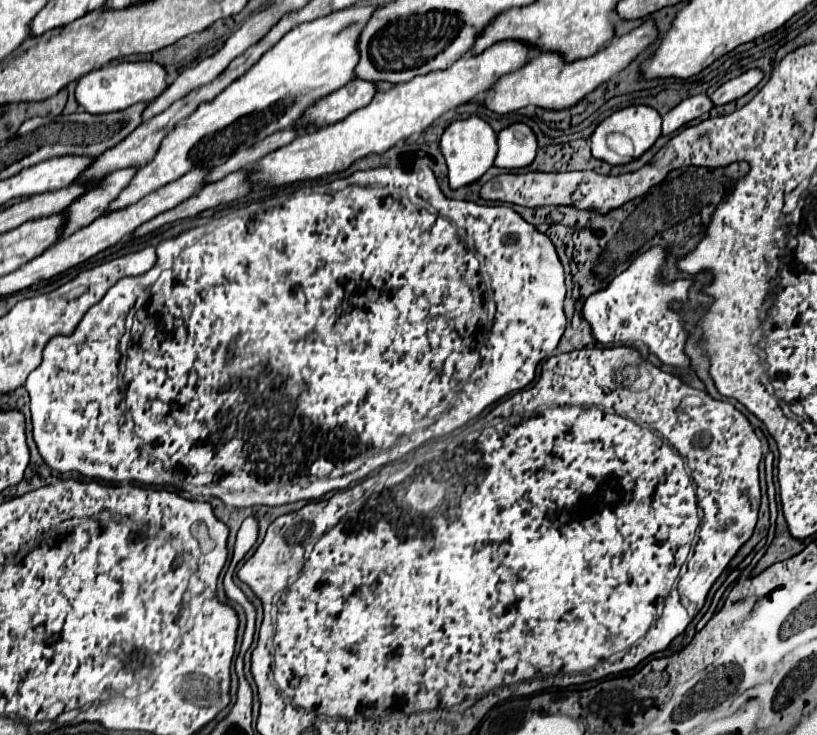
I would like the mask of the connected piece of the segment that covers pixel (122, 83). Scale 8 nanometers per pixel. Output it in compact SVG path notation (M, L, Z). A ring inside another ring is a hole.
M121 61L117 65L109 65L83 75L79 79L75 97L87 113L101 115L121 111L143 101L151 103L155 97L159 97L159 93L163 93L163 89L167 89L167 71L163 65L155 61Z

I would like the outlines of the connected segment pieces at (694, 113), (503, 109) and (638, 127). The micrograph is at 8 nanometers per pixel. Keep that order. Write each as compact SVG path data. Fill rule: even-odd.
M705 93L683 99L677 107L673 107L669 113L663 115L663 135L671 135L679 127L683 127L689 121L707 113L711 107L713 107L713 101L709 101L709 97Z
M645 21L641 27L633 29L631 33L627 33L623 37L615 37L603 51L599 51L591 57L585 57L585 59L565 61L565 57L559 55L557 51L543 51L543 53L535 55L523 69L501 77L495 83L493 91L483 99L483 103L491 111L501 113L501 115L517 111L527 105L537 105L537 107L545 107L545 109L553 109L553 111L569 109L569 107L577 105L581 99L585 99L599 85L607 83L613 75L623 71L639 53L643 53L657 39L657 35L659 35L659 29L657 29L655 21Z
M631 105L625 109L615 111L605 121L597 125L591 135L591 151L593 157L607 161L611 165L627 163L639 155L643 155L661 135L662 118L653 107L649 105ZM611 133L621 133L633 141L633 155L621 157L607 145L607 137Z

